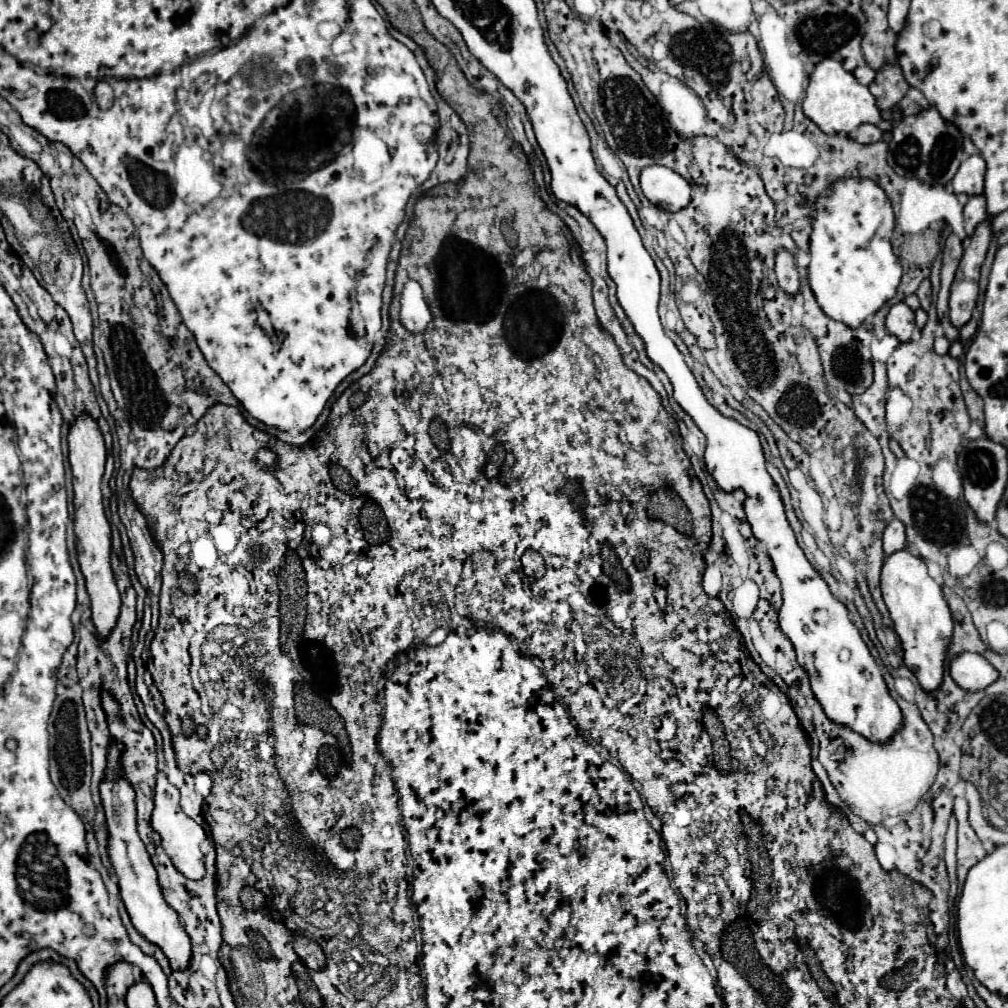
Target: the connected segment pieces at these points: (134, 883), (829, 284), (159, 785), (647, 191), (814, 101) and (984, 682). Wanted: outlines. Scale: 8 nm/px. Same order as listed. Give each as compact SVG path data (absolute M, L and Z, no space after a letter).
M112 744L110 754L108 754L108 770L106 770L106 780L100 784L100 796L106 812L106 824L110 830L108 836L108 850L110 850L110 860L118 876L118 886L120 886L120 896L122 902L126 904L126 910L132 918L134 928L154 946L158 946L172 970L186 970L190 966L192 958L192 948L190 948L190 938L178 918L178 914L166 904L162 898L162 890L158 886L156 870L150 862L150 856L146 854L146 848L142 840L138 838L136 832L136 806L134 806L134 790L132 786L122 778L122 768L120 768L120 758L122 746Z
M866 178L838 180L830 186L830 196L816 202L810 236L812 262L808 272L812 292L830 318L858 328L894 298L902 266L892 252L892 232L892 204L886 194Z
M146 722L146 726L154 732L156 742L158 742L158 780L156 780L156 790L154 790L154 792L156 792L156 796L154 796L156 806L154 806L154 814L152 814L152 826L154 826L154 830L162 836L162 846L164 846L168 858L172 860L172 864L176 866L176 870L178 870L182 876L186 876L188 880L200 880L200 878L204 878L204 874L206 874L204 854L202 854L202 850L200 850L200 844L206 840L206 832L202 830L200 824L196 824L192 818L188 818L188 816L182 812L182 808L180 808L180 804L178 804L180 792L178 792L178 788L176 788L174 784L168 782L166 772L164 772L164 766L166 766L166 764L164 764L164 754L162 754L162 738L160 738L160 732L158 732L150 722Z
M648 166L640 174L640 188L644 196L670 212L678 212L690 202L690 184L666 166Z
M824 58L810 76L810 84L804 98L804 114L826 134L850 134L860 124L876 124L882 130L890 130L892 122L886 122L876 108L876 100L868 86L862 86L852 72L846 72L834 58Z
M962 652L956 654L950 664L948 664L952 680L968 692L978 692L988 688L998 680L998 670L982 656L976 652Z

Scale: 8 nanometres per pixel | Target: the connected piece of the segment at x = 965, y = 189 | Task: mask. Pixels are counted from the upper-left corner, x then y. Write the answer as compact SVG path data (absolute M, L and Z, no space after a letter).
M968 156L952 180L954 192L968 194L968 196L982 194L984 192L984 174L986 174L986 162L980 156Z

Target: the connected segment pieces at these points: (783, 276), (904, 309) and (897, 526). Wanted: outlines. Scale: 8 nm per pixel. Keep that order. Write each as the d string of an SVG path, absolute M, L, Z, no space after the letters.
M780 250L776 254L776 276L778 276L778 284L780 288L794 296L800 290L800 278L798 278L798 270L796 270L796 262L792 258L790 252Z
M904 302L894 304L886 316L886 330L900 342L908 342L914 328L914 312Z
M892 518L884 530L882 536L882 544L884 544L884 552L892 554L898 550L906 548L906 536L904 536L904 524L896 518Z

